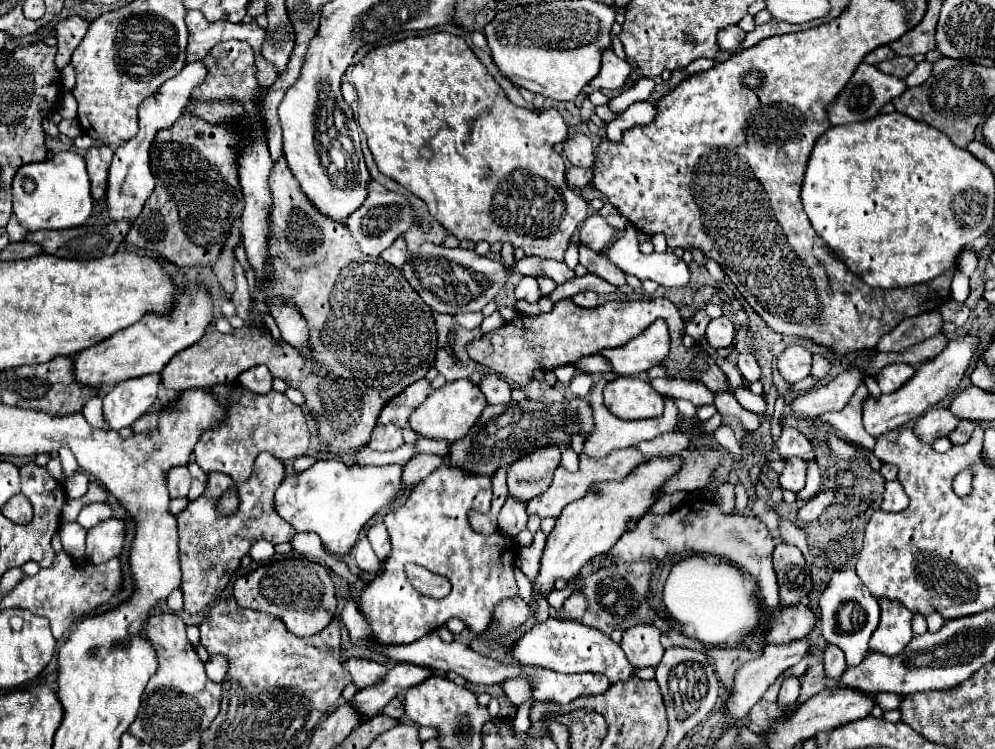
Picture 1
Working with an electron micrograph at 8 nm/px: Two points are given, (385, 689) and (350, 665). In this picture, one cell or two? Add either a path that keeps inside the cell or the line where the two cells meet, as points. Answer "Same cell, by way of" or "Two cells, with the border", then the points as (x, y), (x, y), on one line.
Two cells, with the border (357, 691), (373, 686), (376, 682), (382, 680), (386, 676), (387, 671), (389, 671), (389, 668)

